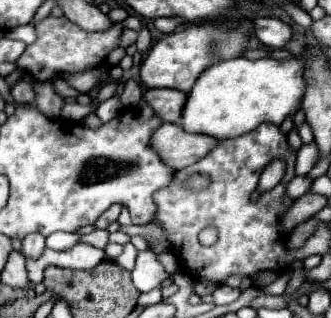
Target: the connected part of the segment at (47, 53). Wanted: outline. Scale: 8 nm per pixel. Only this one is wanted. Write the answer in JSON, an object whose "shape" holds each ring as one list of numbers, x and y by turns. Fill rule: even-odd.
{"shape":[[45,17,41,23,35,25,35,29,37,29,37,41,25,49,25,53,17,61,17,67,33,75,33,79,37,81,49,81,59,71,79,73,79,71,85,71,87,67,97,67,99,63,105,63,109,51,119,47,123,23,113,23,107,31,101,31,101,33,89,33,65,17,59,17,59,19]]}

